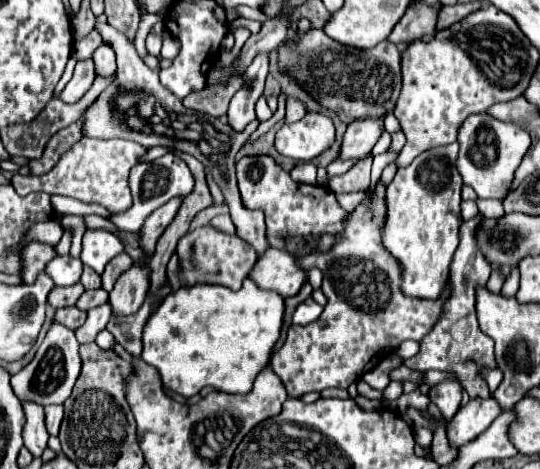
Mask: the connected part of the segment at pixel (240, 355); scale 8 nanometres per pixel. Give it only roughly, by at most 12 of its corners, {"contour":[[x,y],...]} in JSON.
{"contour":[[183,284],[141,358],[185,398],[247,394],[283,326],[279,294]]}

